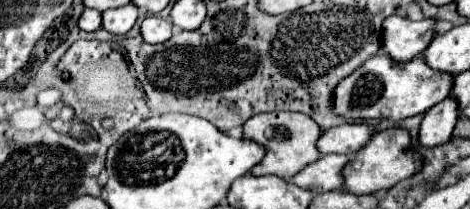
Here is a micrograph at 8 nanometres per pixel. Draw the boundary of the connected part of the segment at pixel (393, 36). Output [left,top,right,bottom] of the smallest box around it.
[381,17,435,61]

